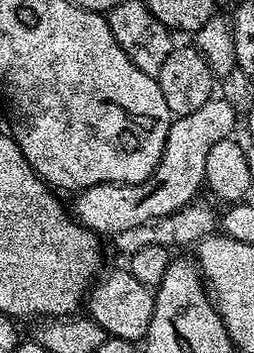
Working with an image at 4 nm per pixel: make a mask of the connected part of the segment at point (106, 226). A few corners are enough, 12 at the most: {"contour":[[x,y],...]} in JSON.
{"contour":[[213,98],[175,117],[141,184],[75,197],[80,225],[104,238],[166,218],[205,187],[210,146],[238,113]]}

